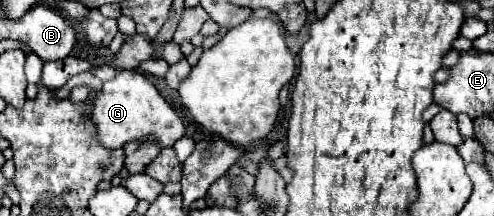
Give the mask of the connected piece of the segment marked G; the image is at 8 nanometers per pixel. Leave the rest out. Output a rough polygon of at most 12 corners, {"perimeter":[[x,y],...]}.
{"perimeter":[[118,70],[84,100],[104,148],[156,138],[184,124],[140,72]]}

